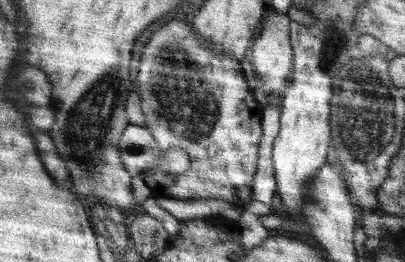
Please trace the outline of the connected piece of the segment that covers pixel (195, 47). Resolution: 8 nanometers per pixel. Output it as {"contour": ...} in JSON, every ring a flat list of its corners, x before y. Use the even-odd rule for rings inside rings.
{"contour":[[173,19,173,21,165,23,165,25,163,25,161,29,157,29,157,31,149,37,149,41,143,45,143,51,141,51,141,57,139,57,139,71,137,71,137,77,135,77,135,79,137,79,137,91,139,91,139,95,141,95,141,111,145,113,146,122,144,127,147,128,155,138,159,149,169,150,179,148,185,150,191,159,191,166,185,174,179,176,167,174,163,172,163,169,159,168,145,169,141,176,143,177,143,181,149,186,149,189,151,189,153,196,186,200,222,199,223,201,232,203,233,207,239,207,239,209,244,210,245,203,251,201,253,179,257,171,258,148,262,136,261,115,263,109,261,108,261,104,254,102,252,90,247,86,247,82,245,82,243,76,243,70,241,70,240,63,235,59,235,56,218,52,212,47,214,47,214,45,203,36,199,36,197,32,194,32,194,27,191,26,189,21,185,21,185,19]]}

